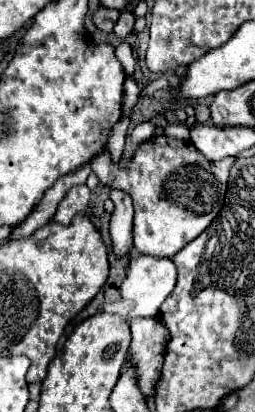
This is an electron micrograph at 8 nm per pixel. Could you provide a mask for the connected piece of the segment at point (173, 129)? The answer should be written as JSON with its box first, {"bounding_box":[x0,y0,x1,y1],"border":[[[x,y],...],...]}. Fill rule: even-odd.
{"bounding_box":[165,123,189,139],"border":[[[169,123],[165,127],[165,133],[169,137],[175,137],[175,139],[189,139],[189,129],[185,125],[181,125],[181,123]]]}

